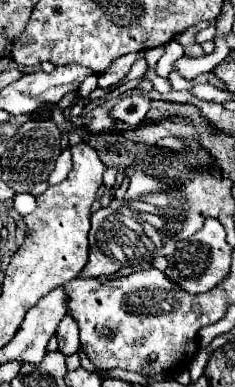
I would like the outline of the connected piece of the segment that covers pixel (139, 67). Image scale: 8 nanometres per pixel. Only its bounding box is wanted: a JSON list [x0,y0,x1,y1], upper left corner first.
[115,58,148,87]

